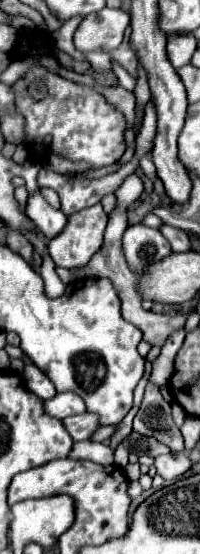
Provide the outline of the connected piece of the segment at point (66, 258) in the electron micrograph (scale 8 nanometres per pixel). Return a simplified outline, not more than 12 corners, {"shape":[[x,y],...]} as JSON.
{"shape":[[100,204],[68,216],[48,250],[56,266],[86,266],[102,246]]}

